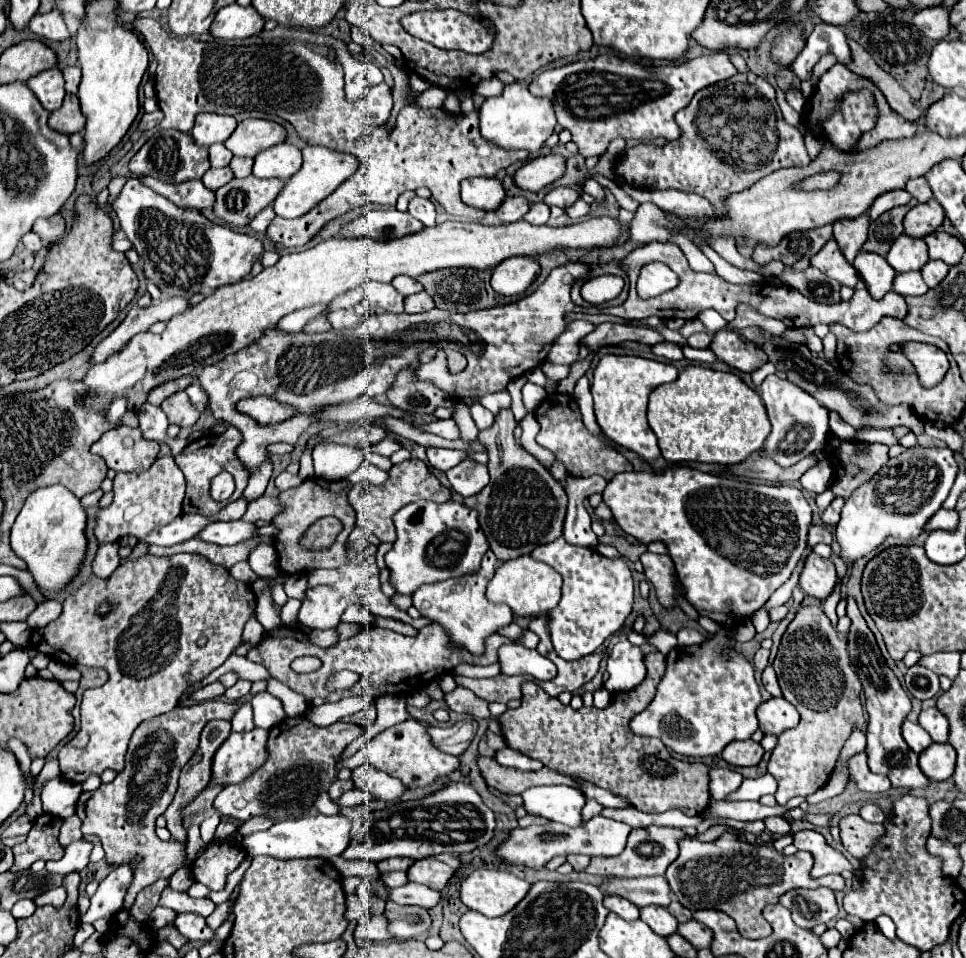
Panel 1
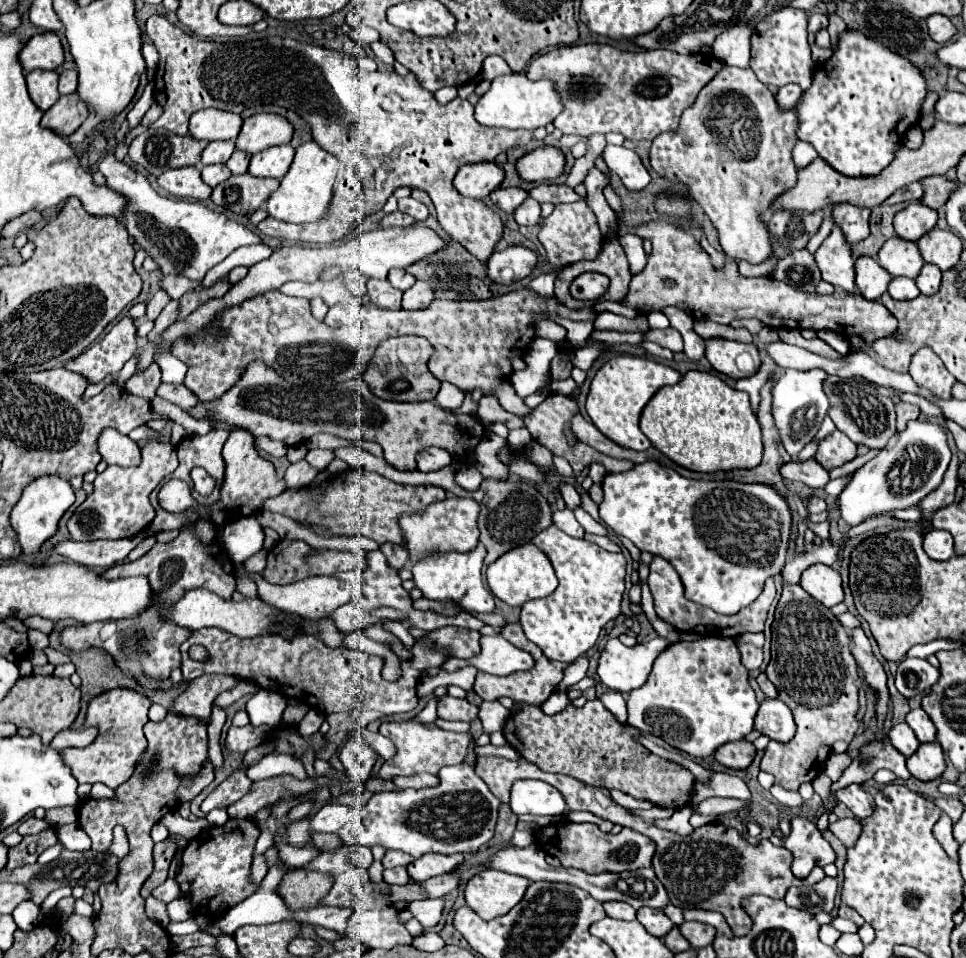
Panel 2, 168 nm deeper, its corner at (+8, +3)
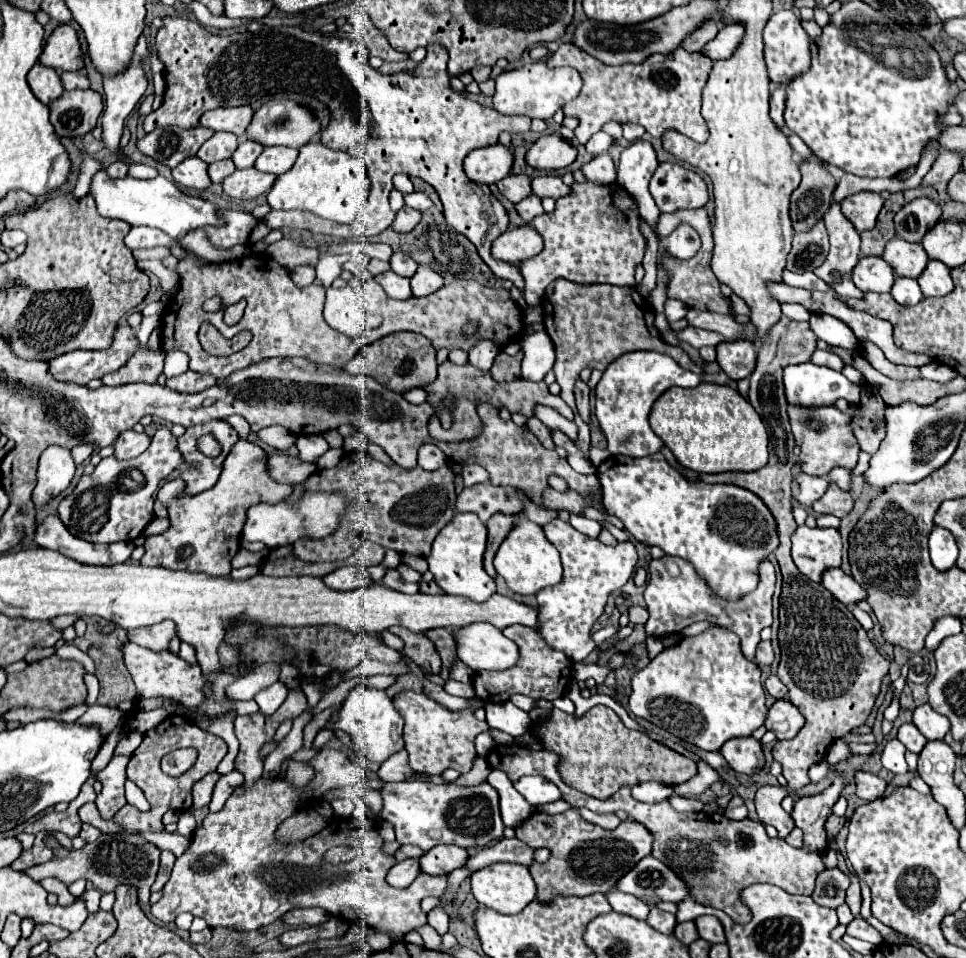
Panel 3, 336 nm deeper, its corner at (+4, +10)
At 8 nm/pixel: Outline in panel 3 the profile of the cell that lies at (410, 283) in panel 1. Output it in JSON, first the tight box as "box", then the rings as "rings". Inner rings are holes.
{"box":[390,252,418,278],"rings":[[[396,252],[396,254],[392,254],[392,258],[390,258],[390,268],[392,268],[398,276],[412,278],[414,272],[416,272],[416,268],[418,268],[418,264],[416,264],[410,256]]]}

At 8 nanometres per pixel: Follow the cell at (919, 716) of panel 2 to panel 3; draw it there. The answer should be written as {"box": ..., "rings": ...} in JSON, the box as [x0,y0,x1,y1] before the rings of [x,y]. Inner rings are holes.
{"box":[914,704,950,740],"rings":[[[922,704],[914,710],[914,724],[928,740],[942,740],[944,734],[950,730],[948,718],[934,712],[928,704]]]}

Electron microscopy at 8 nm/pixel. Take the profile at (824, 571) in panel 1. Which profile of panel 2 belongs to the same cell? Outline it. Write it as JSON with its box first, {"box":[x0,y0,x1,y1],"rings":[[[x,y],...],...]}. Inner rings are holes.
{"box":[800,565,844,607],"rings":[[[812,565],[812,569],[808,569],[802,575],[800,585],[804,587],[804,591],[816,597],[816,601],[820,601],[824,607],[834,607],[844,601],[840,573],[832,567]]]}

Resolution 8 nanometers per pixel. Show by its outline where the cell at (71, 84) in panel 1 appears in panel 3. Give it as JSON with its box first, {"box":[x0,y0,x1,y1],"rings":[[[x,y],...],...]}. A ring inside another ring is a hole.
{"box":[60,72,90,90],"rings":[[[62,72],[60,74],[62,84],[66,90],[76,90],[76,88],[90,88],[90,82],[84,74],[80,72]]]}

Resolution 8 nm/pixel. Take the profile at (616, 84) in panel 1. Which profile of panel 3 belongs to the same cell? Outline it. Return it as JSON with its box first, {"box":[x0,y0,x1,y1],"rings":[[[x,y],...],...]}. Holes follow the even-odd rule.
{"box":[546,42,712,144],"rings":[[[566,42],[546,58],[546,64],[550,68],[572,66],[584,80],[580,96],[562,108],[564,116],[578,118],[580,124],[574,134],[580,144],[586,144],[588,138],[606,122],[634,122],[644,126],[654,138],[660,138],[664,130],[674,128],[694,142],[704,143],[708,140],[708,128],[700,114],[700,104],[704,90],[702,86],[706,86],[708,74],[712,72],[712,60],[702,52],[686,52],[684,48],[676,48],[670,54],[652,54],[640,64],[606,66],[592,58],[586,50]]]}

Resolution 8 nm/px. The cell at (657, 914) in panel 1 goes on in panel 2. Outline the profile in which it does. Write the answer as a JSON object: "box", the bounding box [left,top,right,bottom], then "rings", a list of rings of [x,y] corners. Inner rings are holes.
{"box":[638,909,672,937],"rings":[[[640,909],[638,911],[638,921],[646,927],[646,931],[654,937],[664,937],[672,929],[672,921],[664,917],[662,909]]]}

